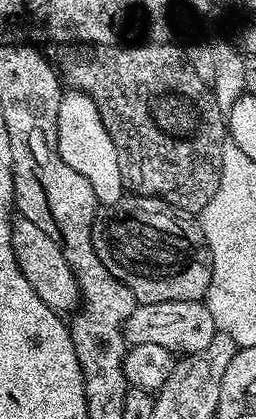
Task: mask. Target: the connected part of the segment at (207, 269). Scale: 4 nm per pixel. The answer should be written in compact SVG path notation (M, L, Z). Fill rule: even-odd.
M139 192L129 193L112 206L104 206L92 225L92 243L98 260L110 268L110 272L130 292L134 292L137 303L199 302L205 297L212 279L212 257L199 225L191 217L177 212L161 198L153 198Z

